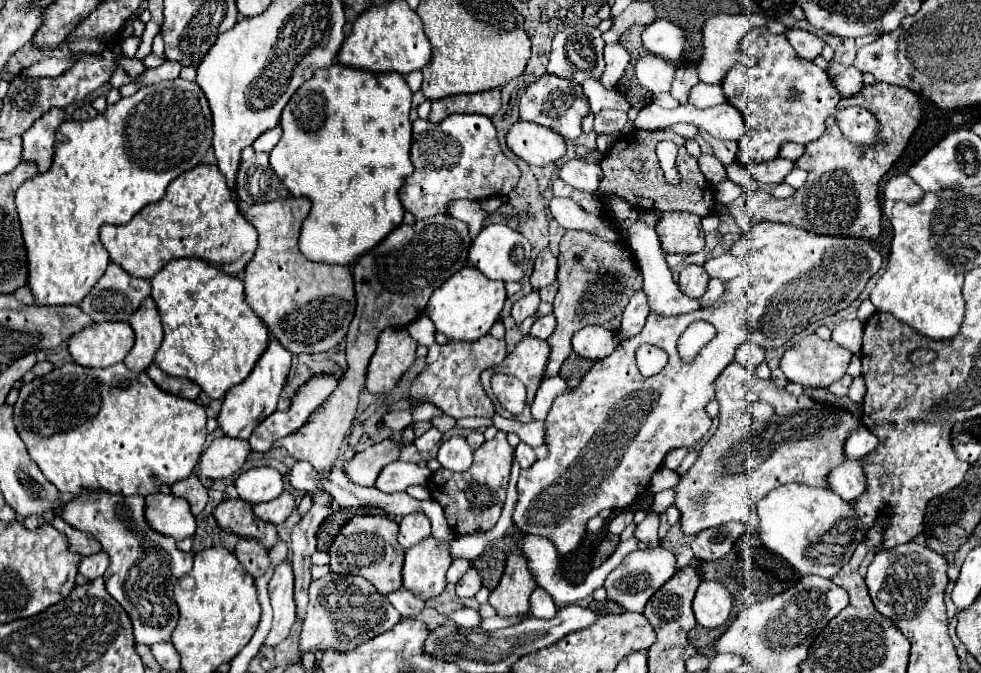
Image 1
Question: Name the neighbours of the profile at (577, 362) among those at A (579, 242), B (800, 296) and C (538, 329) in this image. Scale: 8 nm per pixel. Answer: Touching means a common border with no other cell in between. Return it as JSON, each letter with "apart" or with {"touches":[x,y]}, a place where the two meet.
{"A":{"touches":[564,361]},"B":{"touches":[582,377]},"C":"apart"}

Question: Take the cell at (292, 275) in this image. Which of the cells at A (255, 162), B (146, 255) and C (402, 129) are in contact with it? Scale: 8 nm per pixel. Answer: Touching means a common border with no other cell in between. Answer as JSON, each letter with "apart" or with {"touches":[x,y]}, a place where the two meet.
{"A":{"touches":[270,201]},"B":{"touches":[257,242]},"C":{"touches":[299,234]}}

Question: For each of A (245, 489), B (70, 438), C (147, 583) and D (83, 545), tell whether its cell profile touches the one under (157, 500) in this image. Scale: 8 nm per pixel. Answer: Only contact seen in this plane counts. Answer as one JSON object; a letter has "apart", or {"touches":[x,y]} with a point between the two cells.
{"A":"apart","B":{"touches":[152,493]},"C":{"touches":[150,526]},"D":"apart"}

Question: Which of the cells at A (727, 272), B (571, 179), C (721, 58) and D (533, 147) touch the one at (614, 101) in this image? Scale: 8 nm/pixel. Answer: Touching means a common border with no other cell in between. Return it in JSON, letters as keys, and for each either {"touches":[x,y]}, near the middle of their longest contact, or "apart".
{"A":"apart","B":"apart","C":"apart","D":"apart"}

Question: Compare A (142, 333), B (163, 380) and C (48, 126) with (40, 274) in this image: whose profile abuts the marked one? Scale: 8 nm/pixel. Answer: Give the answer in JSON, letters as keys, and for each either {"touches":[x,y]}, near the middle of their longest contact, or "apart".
{"A":"apart","B":"apart","C":{"touches":[53,149]}}

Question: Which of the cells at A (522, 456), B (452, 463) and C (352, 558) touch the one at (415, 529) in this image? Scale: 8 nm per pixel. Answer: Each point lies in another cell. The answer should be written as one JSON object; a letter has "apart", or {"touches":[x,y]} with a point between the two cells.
{"A":"apart","B":"apart","C":{"touches":[398,539]}}

